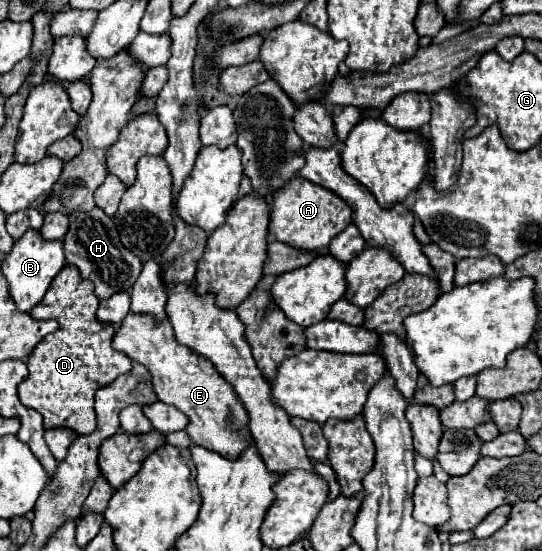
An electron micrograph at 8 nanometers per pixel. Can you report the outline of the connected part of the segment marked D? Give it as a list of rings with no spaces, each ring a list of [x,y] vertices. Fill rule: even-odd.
[[[65,265],[53,279],[43,301],[35,309],[31,309],[31,317],[55,319],[59,323],[59,329],[39,341],[35,351],[29,355],[29,377],[19,385],[19,399],[25,407],[31,407],[43,415],[45,429],[67,427],[77,431],[79,435],[95,431],[95,383],[107,385],[119,375],[129,373],[133,367],[133,361],[129,357],[117,353],[111,347],[115,335],[113,327],[117,327],[125,319],[125,315],[129,313],[129,305],[129,293],[115,293],[113,297],[99,303],[93,293],[91,281],[83,279],[75,265]],[[105,323],[111,323],[113,327]]]

